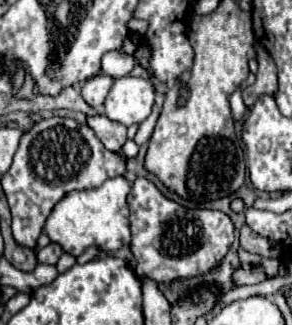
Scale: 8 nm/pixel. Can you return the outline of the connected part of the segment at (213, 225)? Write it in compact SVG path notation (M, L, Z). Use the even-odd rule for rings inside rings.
M149 179L133 181L127 203L131 209L131 251L137 261L135 275L157 281L161 289L173 279L211 271L233 243L233 223L225 213L209 209L189 211L165 199ZM161 265L165 269L161 269Z

